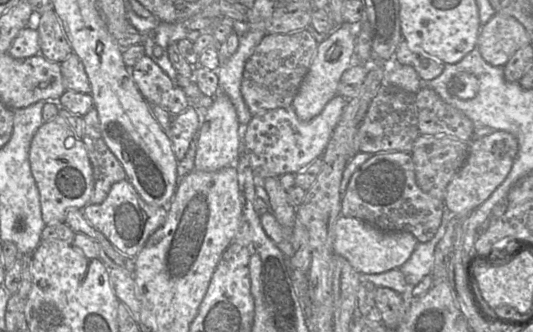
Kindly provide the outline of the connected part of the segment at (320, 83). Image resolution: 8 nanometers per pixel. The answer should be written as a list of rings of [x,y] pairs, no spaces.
[[[361,21],[357,22],[357,23],[345,23],[344,22],[340,27],[333,29],[333,31],[328,35],[328,37],[318,45],[317,53],[312,61],[310,69],[309,69],[308,73],[306,74],[305,78],[303,79],[302,83],[300,85],[300,88],[291,104],[291,106],[294,109],[299,120],[307,122],[307,121],[313,119],[314,117],[316,117],[317,115],[319,115],[321,113],[321,111],[324,109],[324,107],[326,106],[326,104],[337,94],[337,87],[338,87],[338,84],[341,79],[342,74],[351,66],[362,65],[362,64],[353,64],[355,41],[356,41],[356,37],[357,37],[358,33],[360,32],[360,26],[361,26]]]

